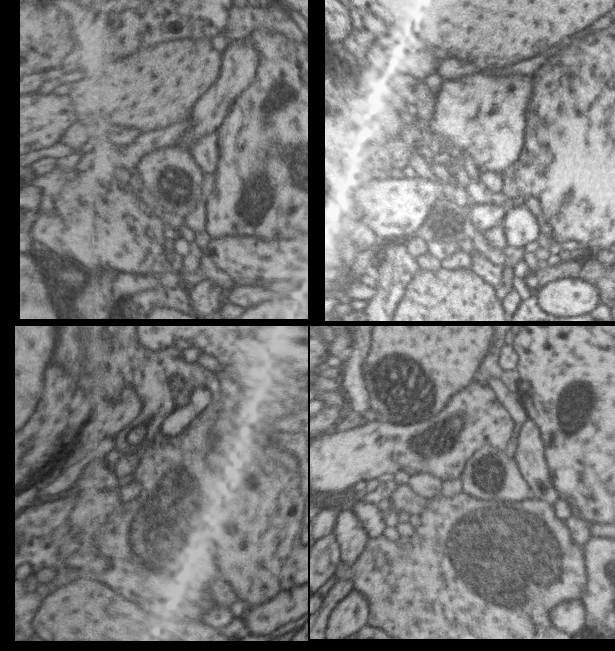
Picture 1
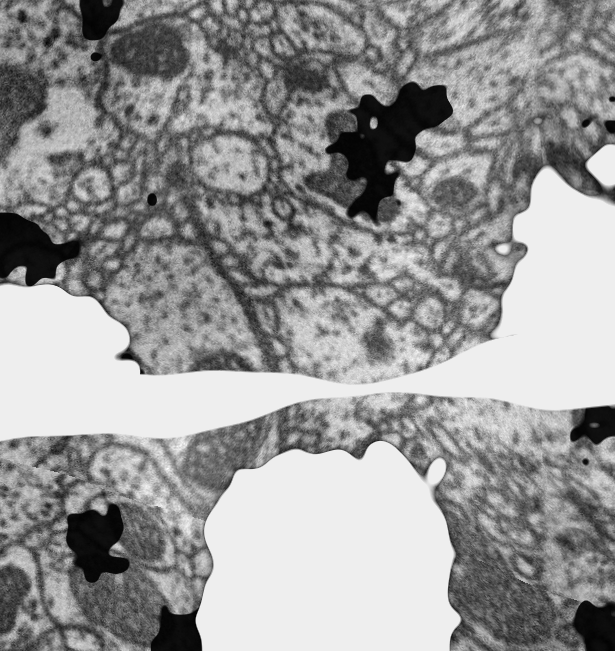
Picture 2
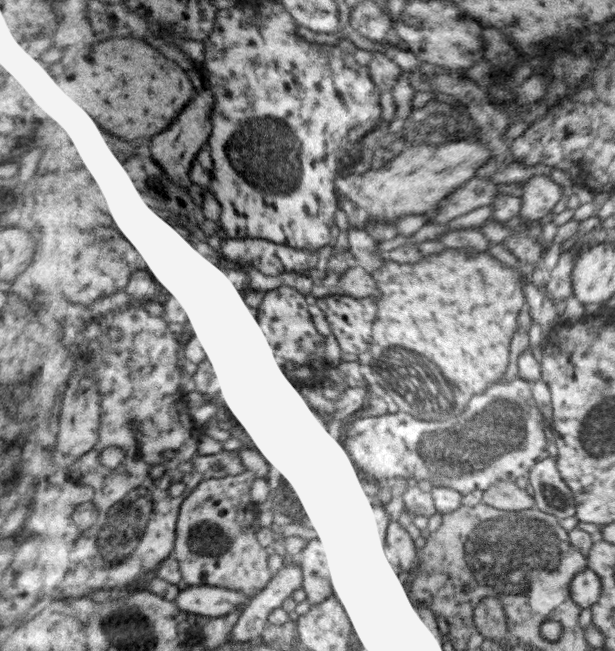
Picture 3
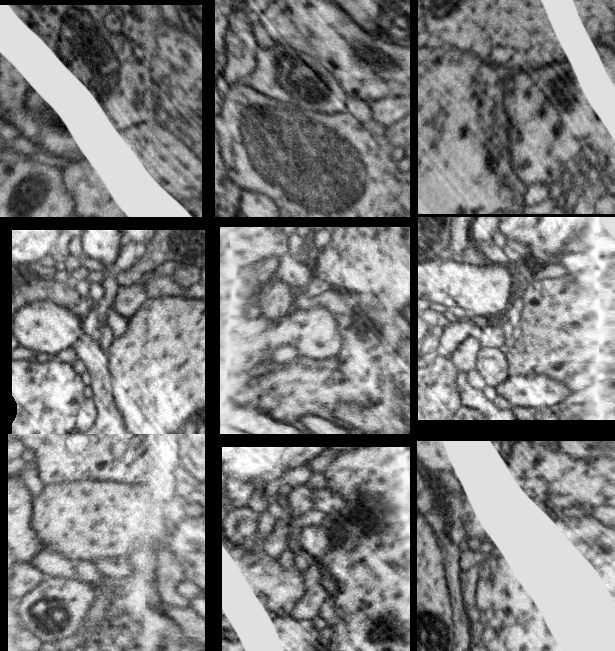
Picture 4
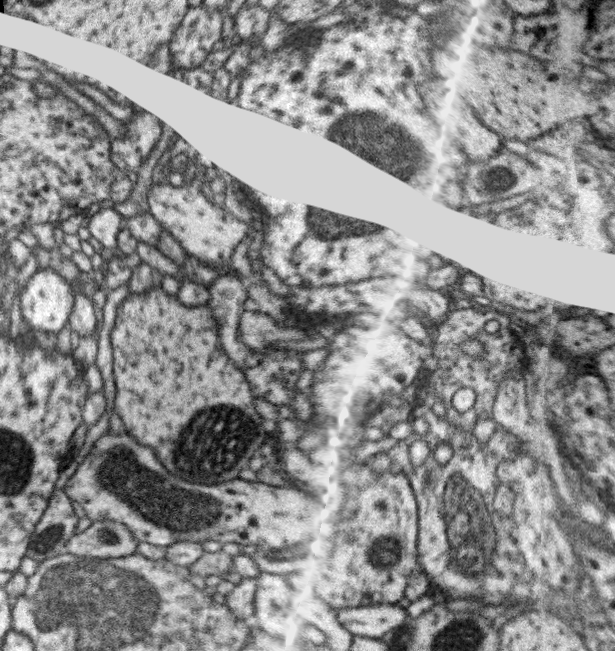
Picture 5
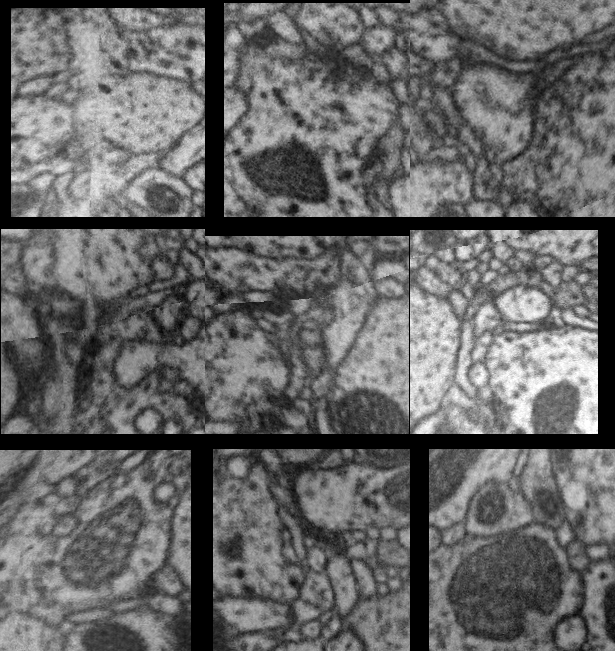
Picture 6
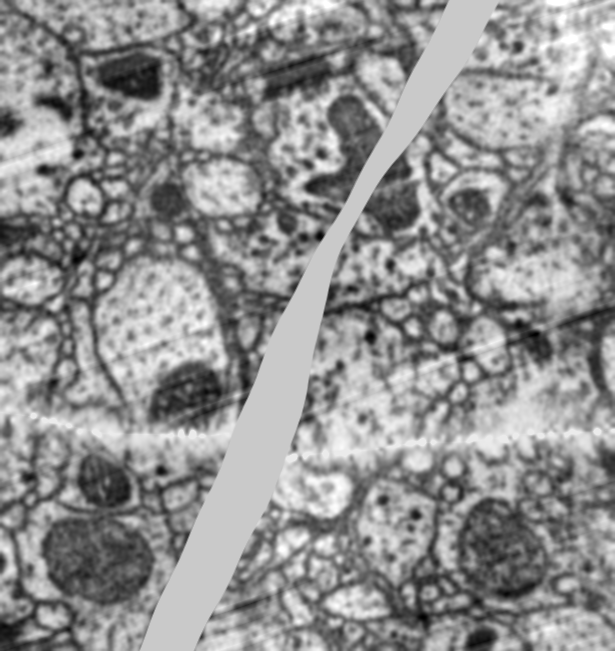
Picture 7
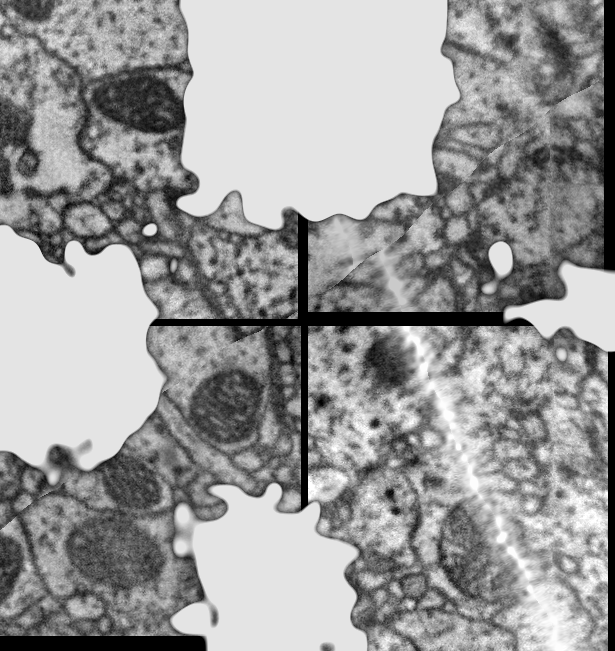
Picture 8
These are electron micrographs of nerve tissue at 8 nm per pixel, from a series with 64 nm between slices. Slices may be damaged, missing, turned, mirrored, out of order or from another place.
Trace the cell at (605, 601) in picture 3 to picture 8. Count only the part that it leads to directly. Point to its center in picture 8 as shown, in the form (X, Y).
(0, 574)

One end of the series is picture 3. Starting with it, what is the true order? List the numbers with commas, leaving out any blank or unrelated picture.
3, 5, 6, 1, 4, 7, 2, 8

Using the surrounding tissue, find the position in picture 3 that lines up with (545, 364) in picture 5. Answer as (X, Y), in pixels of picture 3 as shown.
(43, 381)

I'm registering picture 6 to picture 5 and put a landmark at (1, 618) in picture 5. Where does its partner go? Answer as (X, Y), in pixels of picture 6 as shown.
(590, 598)

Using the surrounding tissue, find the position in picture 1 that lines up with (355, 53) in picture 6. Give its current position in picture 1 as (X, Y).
(346, 49)

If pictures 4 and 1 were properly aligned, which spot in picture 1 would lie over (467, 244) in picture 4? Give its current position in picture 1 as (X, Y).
(353, 413)

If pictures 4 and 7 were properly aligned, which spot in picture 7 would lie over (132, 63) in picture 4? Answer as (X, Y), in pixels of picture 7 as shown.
(558, 549)

